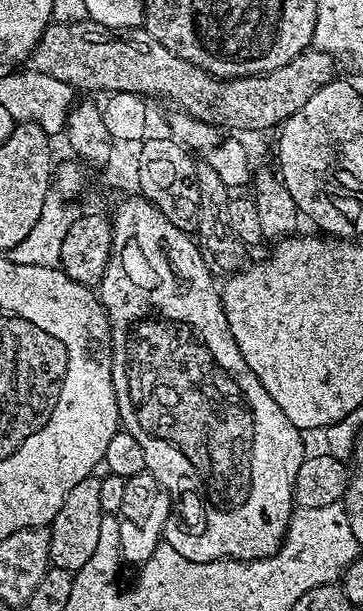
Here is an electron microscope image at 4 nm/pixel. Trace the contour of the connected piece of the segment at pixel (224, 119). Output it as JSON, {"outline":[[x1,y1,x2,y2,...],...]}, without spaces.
{"outline":[[90,18,50,23,33,50,32,70,47,73,47,77,55,77,78,92,85,91,81,93,122,91,142,97,154,95,174,103,174,108,186,111,199,121,211,123,218,129,230,127,233,133,276,128,299,113,310,97,315,97,323,85,332,83,335,78,333,56,316,49,302,51,287,65,264,71,262,75,218,79,159,45,144,29,113,33,108,36,110,39,101,39,106,31,103,25]]}

